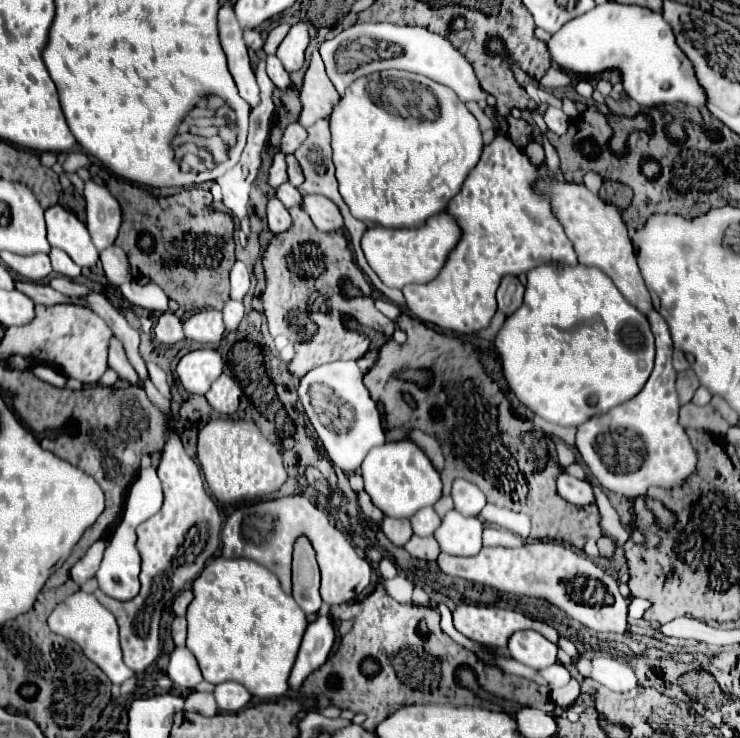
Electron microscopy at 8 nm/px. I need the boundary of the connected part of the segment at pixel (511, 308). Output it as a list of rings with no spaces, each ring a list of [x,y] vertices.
[[[504,277],[500,287],[498,287],[498,293],[496,293],[498,309],[506,317],[510,317],[522,305],[522,295],[524,295],[522,283],[516,277]]]

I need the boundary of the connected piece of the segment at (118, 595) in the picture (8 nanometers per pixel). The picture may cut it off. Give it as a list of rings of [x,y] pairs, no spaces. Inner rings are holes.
[[[106,561],[106,569],[98,569],[100,589],[118,601],[130,601],[140,591],[140,561]]]

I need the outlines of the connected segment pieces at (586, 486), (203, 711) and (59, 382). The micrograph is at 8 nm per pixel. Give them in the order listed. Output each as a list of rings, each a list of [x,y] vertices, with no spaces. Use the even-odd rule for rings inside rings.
[[[562,473],[558,477],[558,493],[574,503],[574,505],[588,505],[588,503],[594,503],[594,493],[592,493],[592,485],[588,481],[580,481],[568,473]]]
[[[192,691],[186,699],[186,709],[188,711],[196,711],[204,717],[212,717],[218,713],[218,707],[216,707],[216,701],[212,697],[212,693],[198,693],[198,691]]]
[[[45,365],[34,366],[32,372],[36,377],[54,387],[64,387],[64,383],[66,383],[65,375]]]

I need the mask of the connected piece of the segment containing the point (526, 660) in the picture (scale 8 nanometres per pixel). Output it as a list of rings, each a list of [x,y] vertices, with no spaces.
[[[518,631],[508,641],[510,657],[540,671],[556,663],[558,647],[536,631]]]

